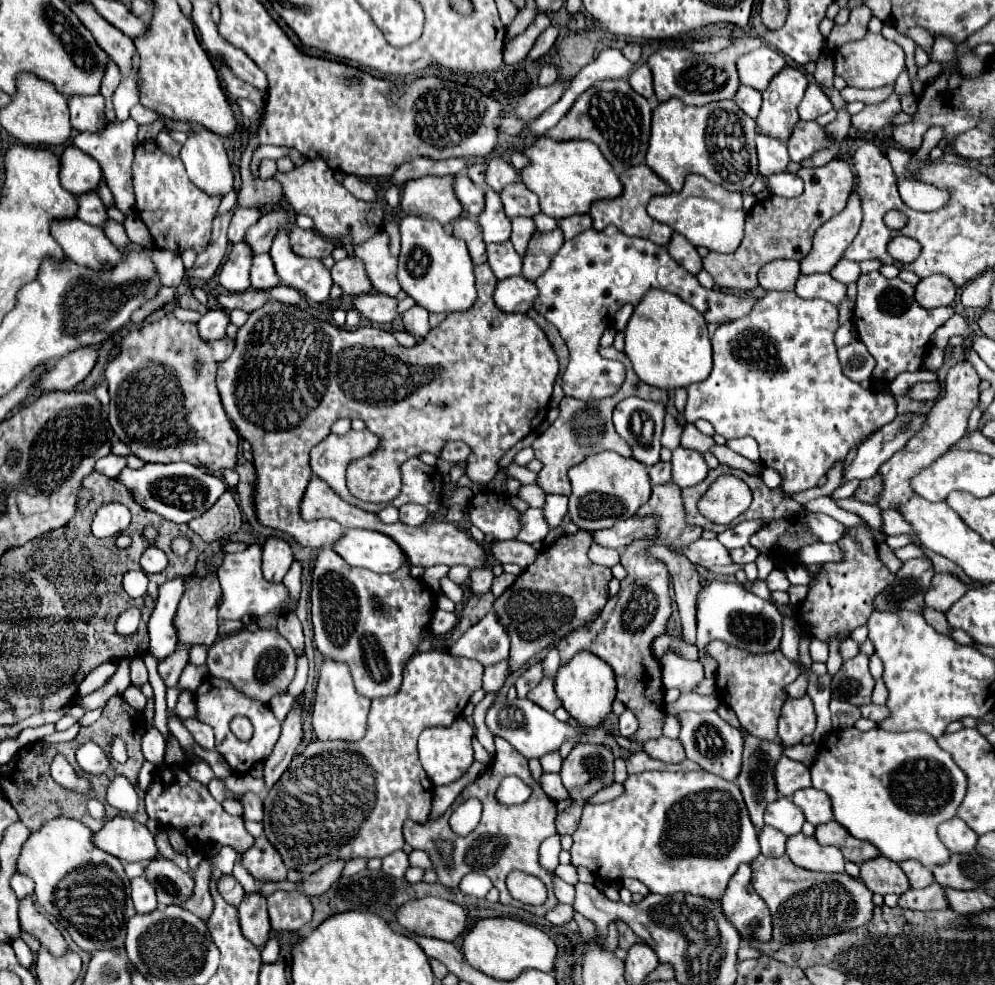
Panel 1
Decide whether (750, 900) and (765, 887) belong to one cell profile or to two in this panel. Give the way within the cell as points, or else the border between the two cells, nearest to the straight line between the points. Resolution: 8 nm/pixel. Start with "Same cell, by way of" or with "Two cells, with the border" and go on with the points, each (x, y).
Two cells, with the border (750, 864), (752, 887), (764, 900), (771, 913), (772, 940)

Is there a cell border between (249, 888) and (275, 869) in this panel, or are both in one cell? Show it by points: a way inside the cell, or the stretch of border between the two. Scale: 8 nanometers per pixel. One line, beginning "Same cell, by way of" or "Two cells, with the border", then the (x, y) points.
Two cells, with the border (241, 855), (240, 863), (242, 863), (242, 867), (261, 884)

